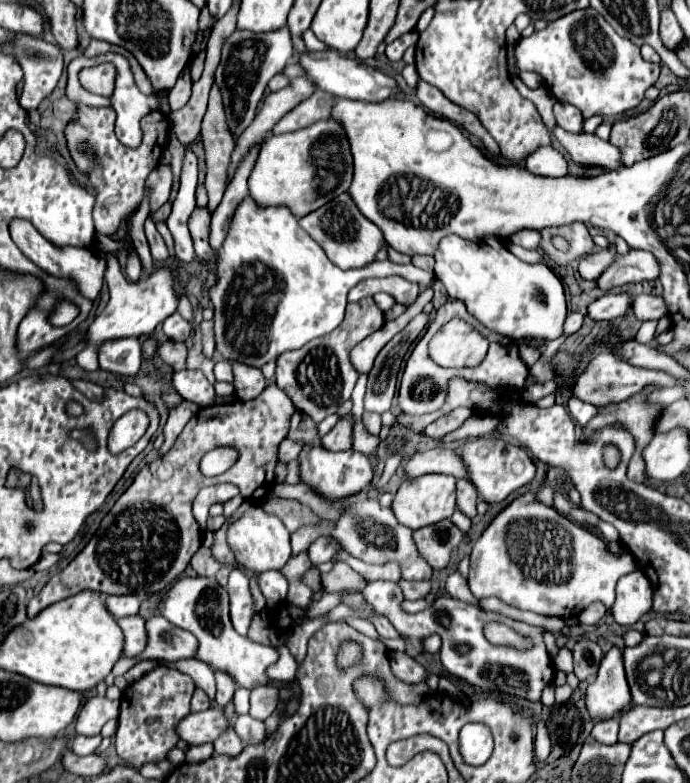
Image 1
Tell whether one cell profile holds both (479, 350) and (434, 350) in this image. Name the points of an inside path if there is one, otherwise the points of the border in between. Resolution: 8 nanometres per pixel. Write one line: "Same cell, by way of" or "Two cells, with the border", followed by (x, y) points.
Same cell, by way of (457, 346)

